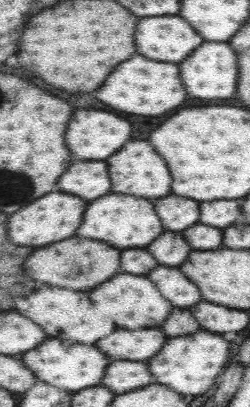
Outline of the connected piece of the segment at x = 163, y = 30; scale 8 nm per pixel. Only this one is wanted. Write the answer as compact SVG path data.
M180 16L140 18L134 32L136 52L148 60L180 62L202 38Z

